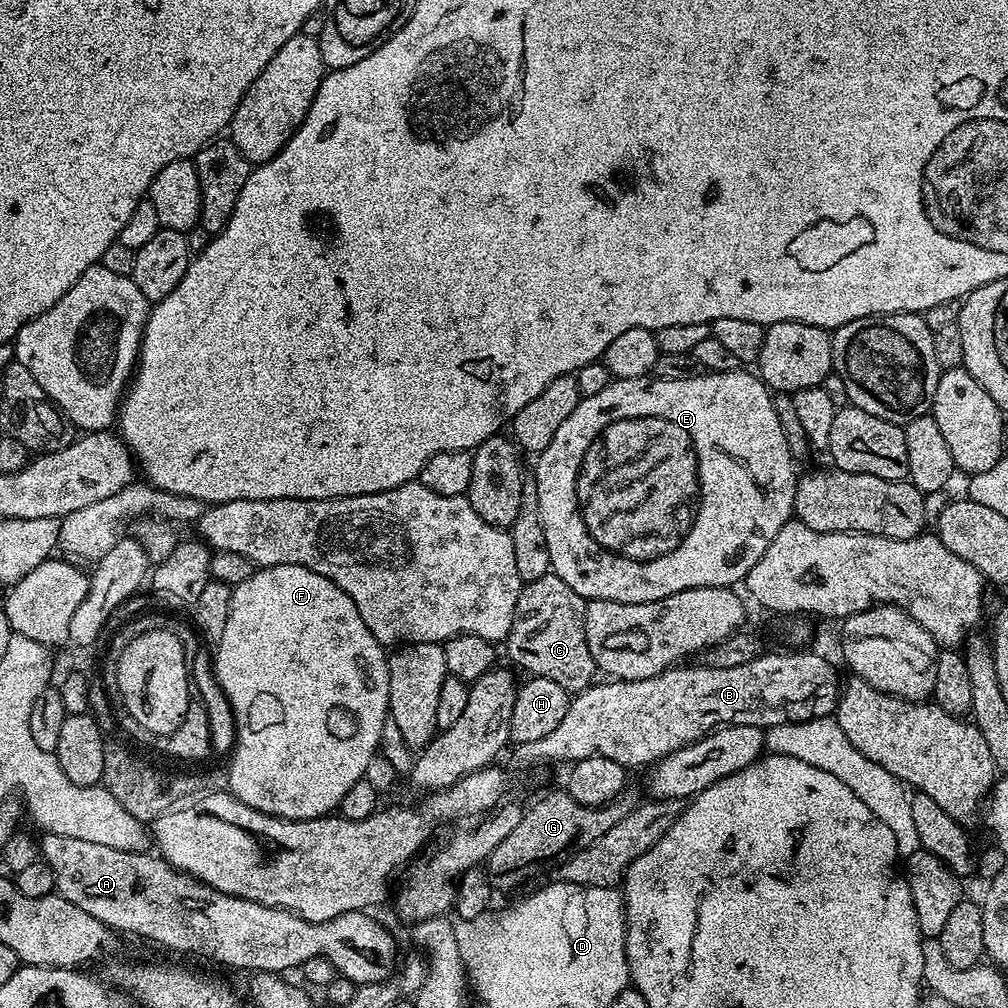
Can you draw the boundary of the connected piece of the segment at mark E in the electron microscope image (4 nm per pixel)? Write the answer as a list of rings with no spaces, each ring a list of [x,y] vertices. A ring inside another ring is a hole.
[[[705,371],[694,378],[681,380],[657,380],[648,376],[613,379],[606,390],[601,390],[595,398],[581,399],[580,407],[574,410],[570,418],[566,418],[562,426],[558,426],[550,446],[535,457],[534,483],[538,486],[538,510],[546,530],[546,550],[550,550],[551,571],[562,578],[562,582],[566,582],[574,594],[583,596],[585,601],[641,604],[670,598],[670,594],[678,594],[682,590],[732,588],[739,580],[741,583],[747,577],[750,566],[754,566],[754,562],[766,554],[766,546],[770,546],[774,534],[778,534],[778,530],[793,519],[798,471],[797,461],[788,445],[788,435],[782,430],[782,422],[778,422],[778,414],[774,410],[773,393],[759,375],[752,373],[751,376],[748,372],[751,371]]]

